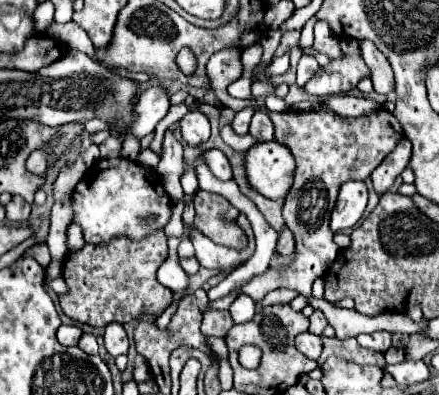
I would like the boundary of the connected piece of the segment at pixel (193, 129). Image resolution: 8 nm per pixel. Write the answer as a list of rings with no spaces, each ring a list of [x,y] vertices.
[[[189,111],[179,123],[183,141],[191,147],[199,147],[209,139],[209,119],[201,111]]]

